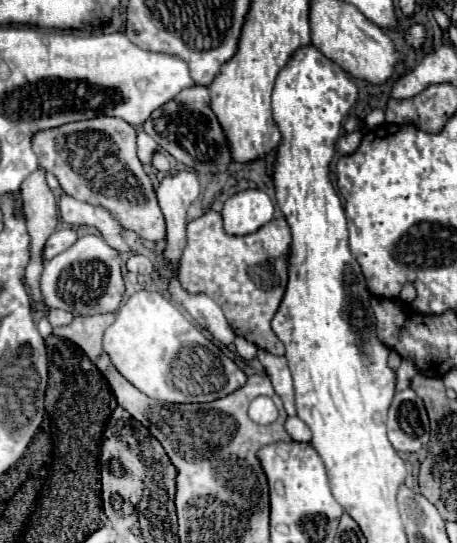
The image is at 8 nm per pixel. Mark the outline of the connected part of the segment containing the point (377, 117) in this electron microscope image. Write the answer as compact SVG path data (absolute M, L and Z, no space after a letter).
M375 108L375 110L371 110L371 112L365 116L365 120L363 120L363 128L365 128L365 130L373 130L373 128L381 126L383 122L385 122L385 114L383 114L383 110Z

